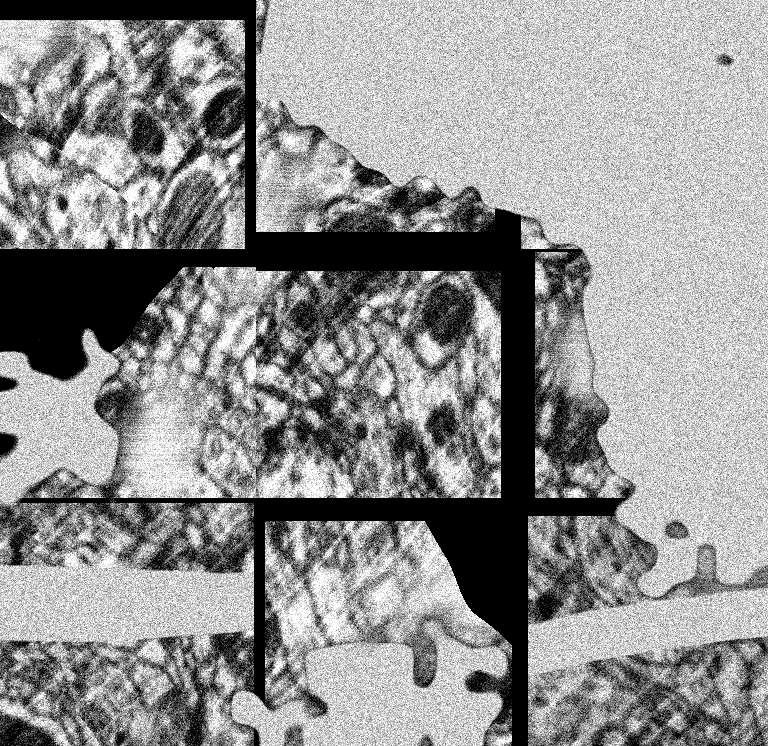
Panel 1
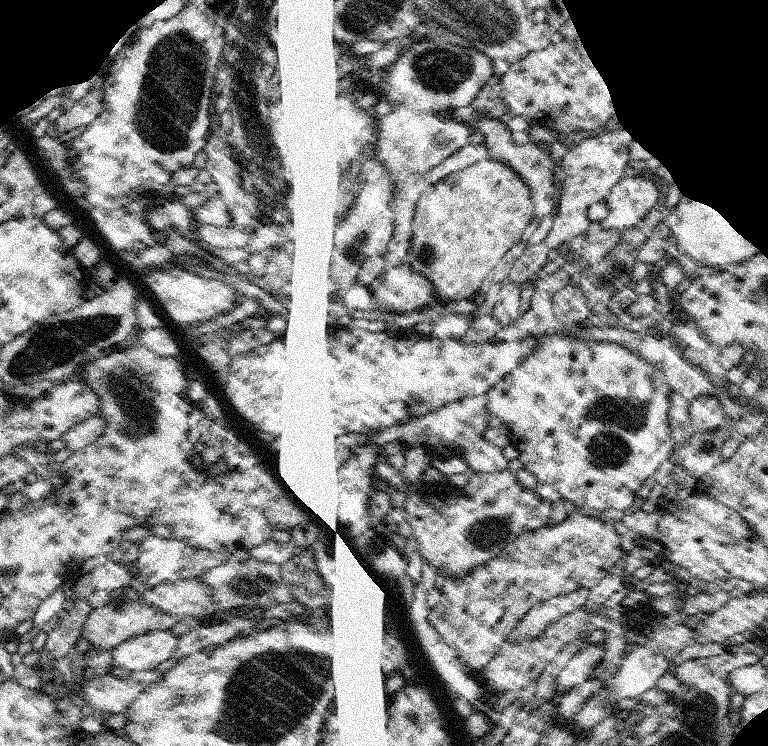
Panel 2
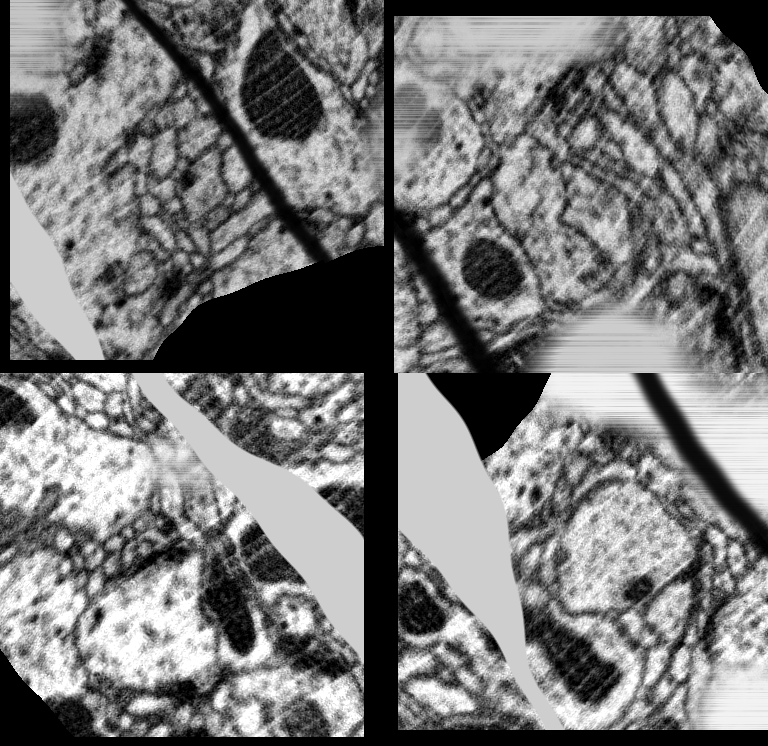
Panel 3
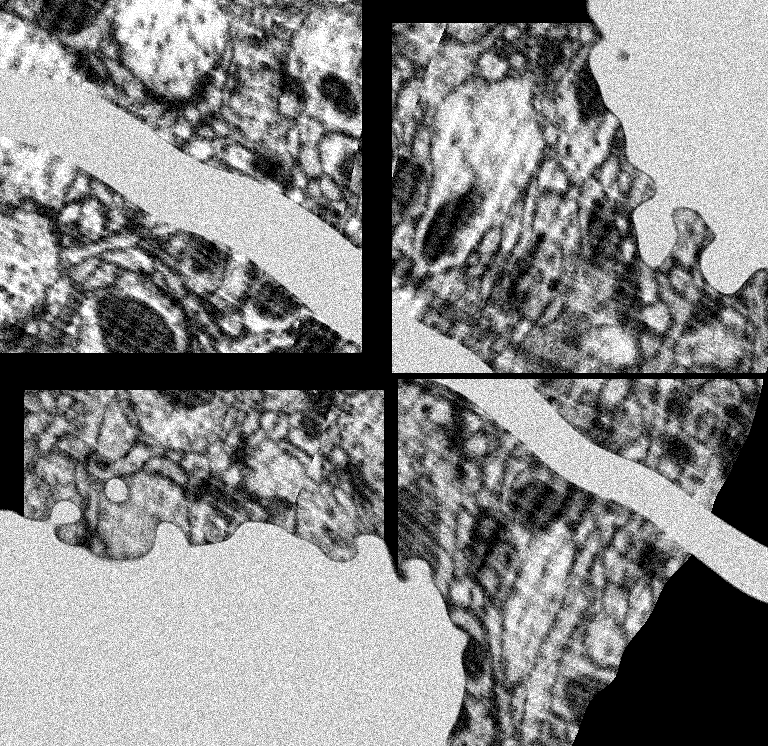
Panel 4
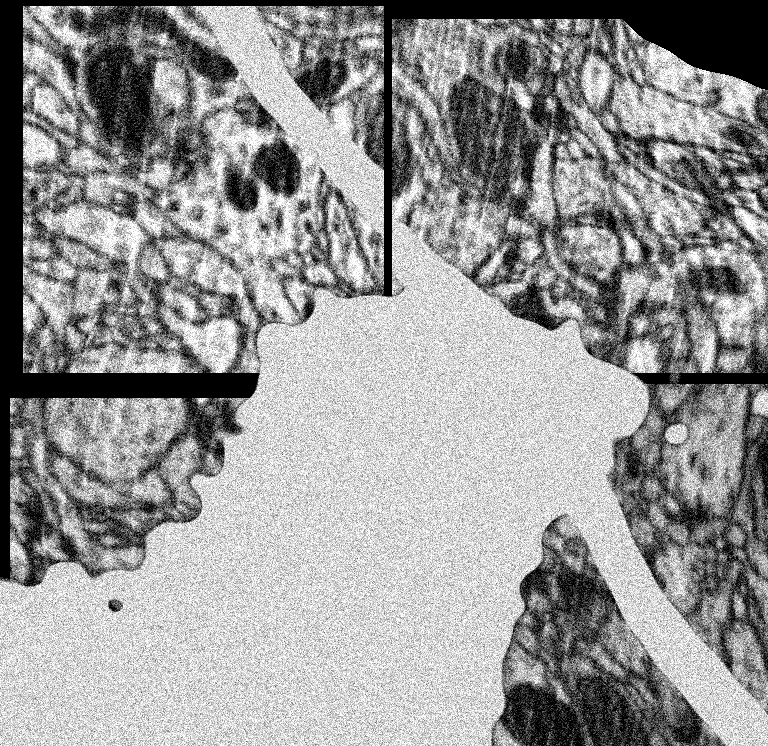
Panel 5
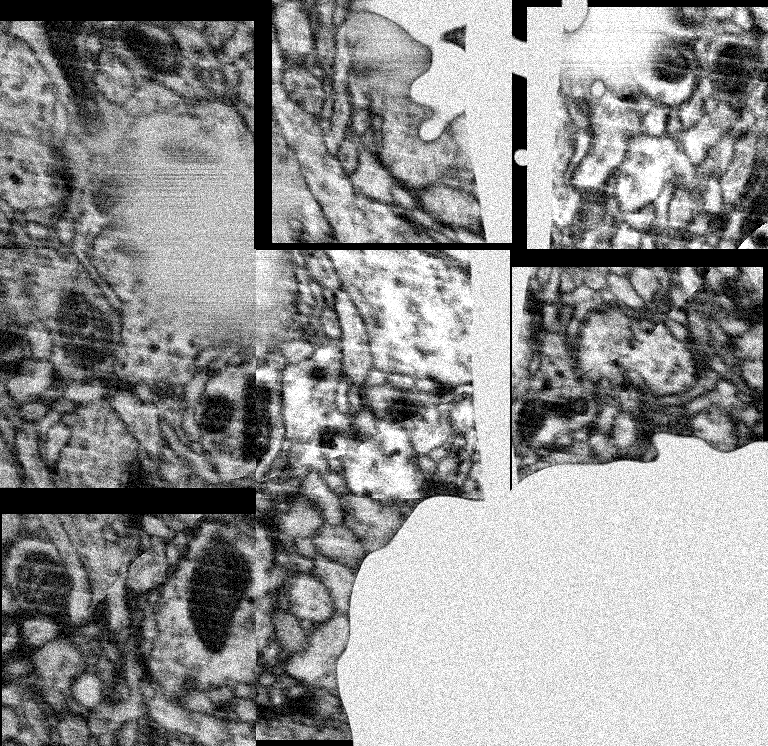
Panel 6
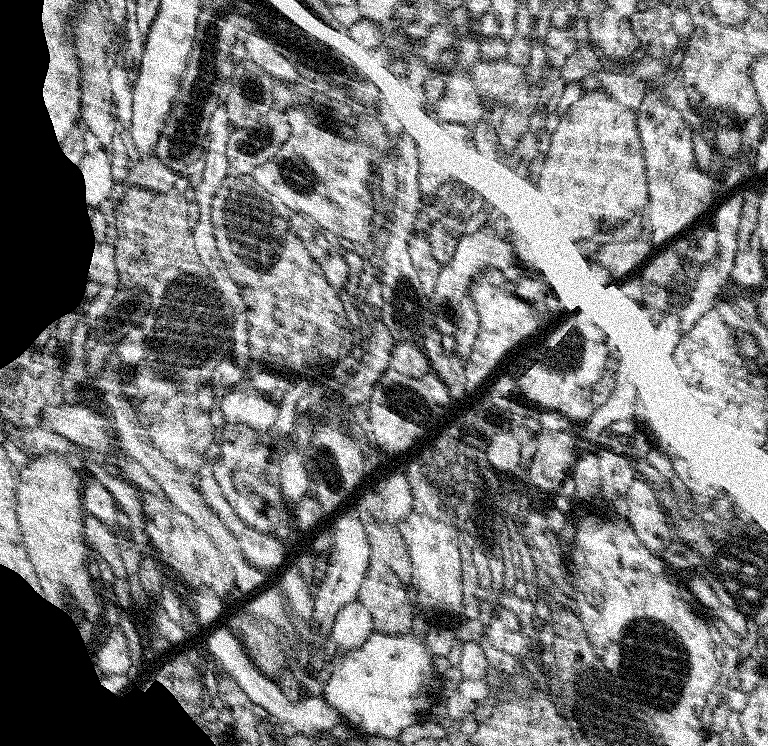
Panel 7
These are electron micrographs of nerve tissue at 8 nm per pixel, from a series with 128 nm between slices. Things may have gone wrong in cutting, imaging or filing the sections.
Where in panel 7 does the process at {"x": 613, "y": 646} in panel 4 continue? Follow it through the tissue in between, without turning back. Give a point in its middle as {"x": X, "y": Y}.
{"x": 97, "y": 182}

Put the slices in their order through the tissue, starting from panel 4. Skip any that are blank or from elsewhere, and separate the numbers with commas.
4, 1, 7, 5, 6, 2, 3

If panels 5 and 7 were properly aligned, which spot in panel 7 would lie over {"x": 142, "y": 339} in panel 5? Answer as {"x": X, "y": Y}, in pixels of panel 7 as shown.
{"x": 541, "y": 154}

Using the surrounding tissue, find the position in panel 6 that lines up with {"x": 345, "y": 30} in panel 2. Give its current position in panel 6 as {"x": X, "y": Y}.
{"x": 733, "y": 96}

